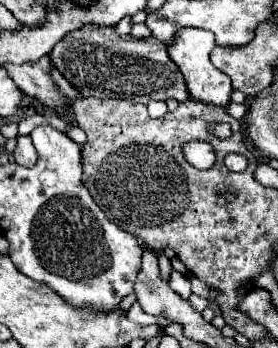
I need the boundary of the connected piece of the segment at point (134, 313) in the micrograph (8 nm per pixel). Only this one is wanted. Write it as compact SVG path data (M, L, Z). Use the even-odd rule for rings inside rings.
M137 301L128 310L127 316L129 320L143 326L157 323L157 318L145 313Z

